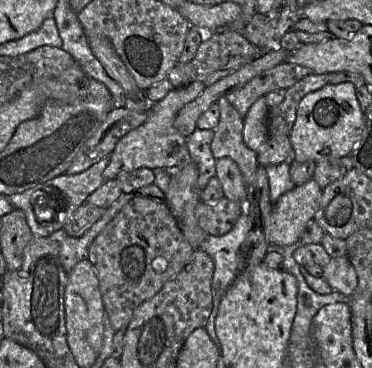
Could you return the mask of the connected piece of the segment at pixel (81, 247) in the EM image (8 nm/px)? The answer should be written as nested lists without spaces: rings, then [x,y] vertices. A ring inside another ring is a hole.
[[[123,193],[102,217],[81,237],[69,236],[64,228],[53,232],[49,238],[59,244],[59,259],[64,271],[69,274],[74,266],[89,257],[89,247],[96,236],[116,216],[121,208],[136,196],[144,196],[140,193]]]

